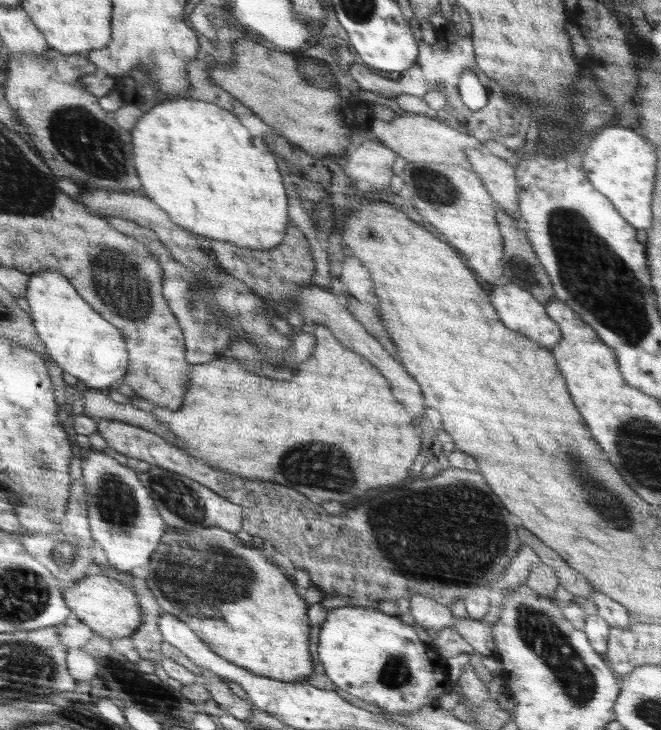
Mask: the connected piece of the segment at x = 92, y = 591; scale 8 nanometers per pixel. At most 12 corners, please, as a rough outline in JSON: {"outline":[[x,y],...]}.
{"outline":[[105,575],[62,587],[96,635],[131,636],[142,622],[130,587]]}

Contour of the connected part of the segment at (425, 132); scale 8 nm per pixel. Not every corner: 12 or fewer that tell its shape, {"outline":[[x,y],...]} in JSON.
{"outline":[[423,114],[374,118],[369,131],[408,162],[471,170],[468,133]]}

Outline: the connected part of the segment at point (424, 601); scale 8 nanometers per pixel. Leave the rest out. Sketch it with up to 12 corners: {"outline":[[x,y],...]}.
{"outline":[[414,596],[414,622],[428,631],[453,628],[457,618],[449,607]]}

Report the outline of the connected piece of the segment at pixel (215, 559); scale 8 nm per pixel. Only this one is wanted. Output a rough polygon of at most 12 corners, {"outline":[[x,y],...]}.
{"outline":[[219,526],[170,528],[145,581],[218,656],[313,672],[294,580]]}

